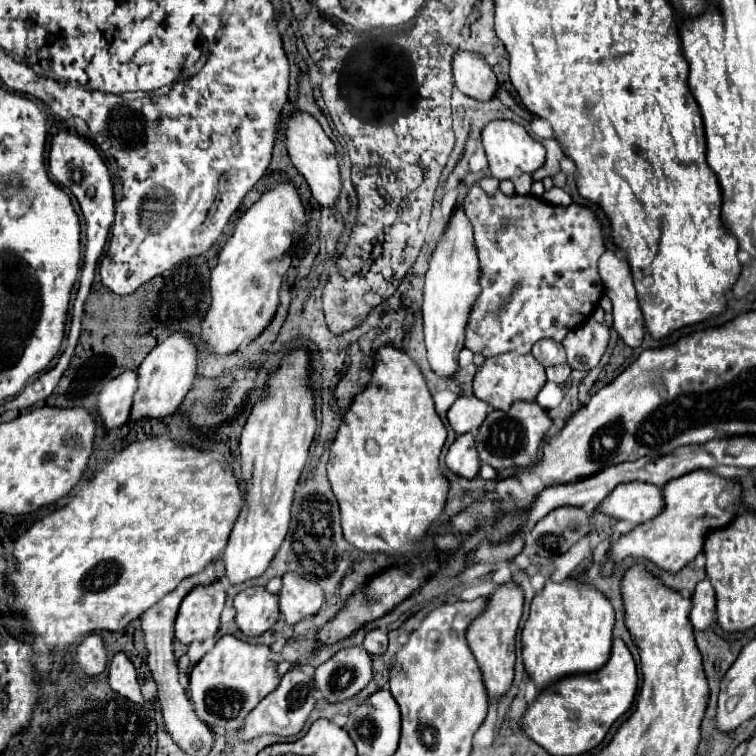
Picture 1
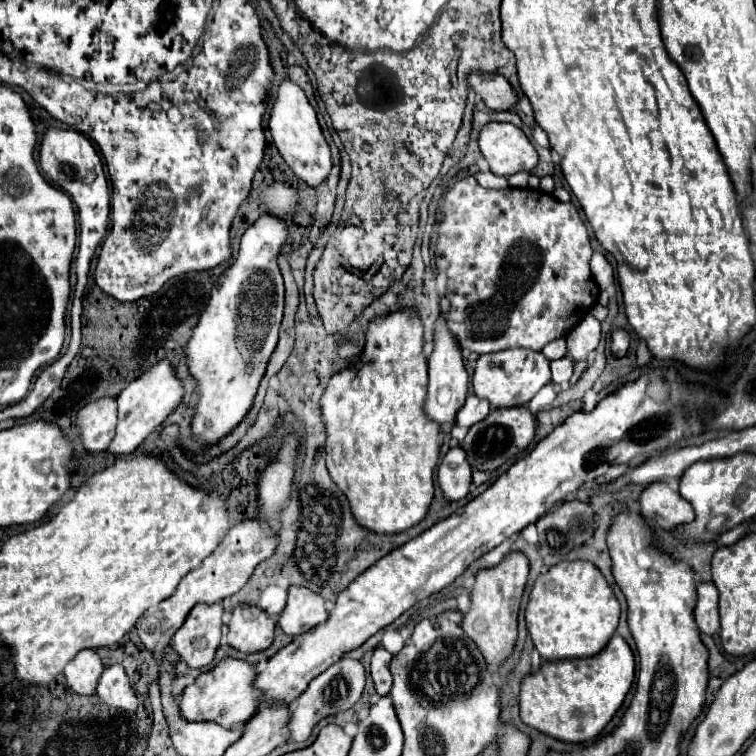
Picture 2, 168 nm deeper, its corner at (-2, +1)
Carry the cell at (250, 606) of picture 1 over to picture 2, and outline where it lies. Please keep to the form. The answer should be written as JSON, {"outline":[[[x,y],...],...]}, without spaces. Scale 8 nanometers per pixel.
{"outline":[[[239,604],[235,606],[233,618],[229,622],[227,644],[245,654],[265,650],[273,642],[275,624],[275,618],[257,604]]]}

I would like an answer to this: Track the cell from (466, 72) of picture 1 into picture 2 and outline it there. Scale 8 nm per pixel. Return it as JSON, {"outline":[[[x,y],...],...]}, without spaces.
{"outline":[[[471,72],[467,74],[467,86],[491,110],[509,110],[517,102],[517,96],[513,94],[511,84],[501,74],[493,78],[493,74]]]}

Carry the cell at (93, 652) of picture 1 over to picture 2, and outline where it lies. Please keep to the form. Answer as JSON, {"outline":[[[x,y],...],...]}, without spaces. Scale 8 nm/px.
{"outline":[[[91,648],[81,650],[67,666],[65,666],[65,678],[69,688],[81,694],[93,694],[95,686],[101,678],[101,672],[105,670],[99,654]]]}

